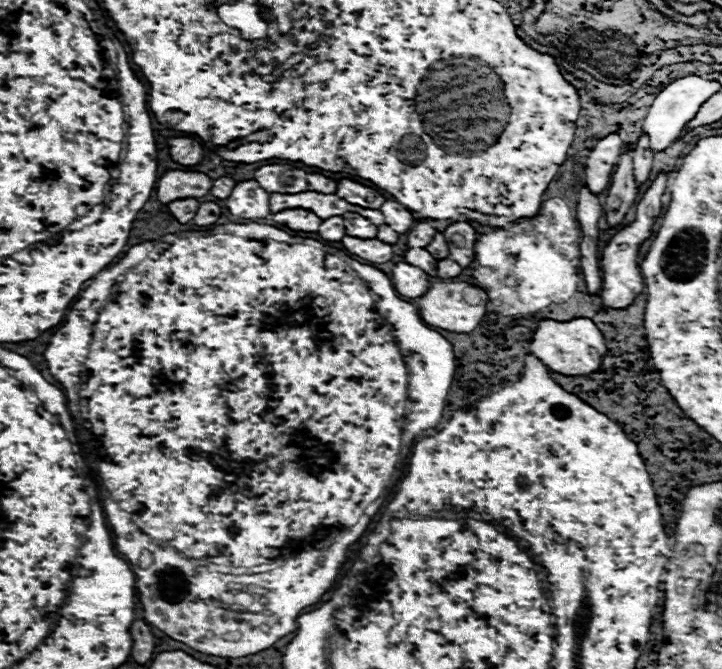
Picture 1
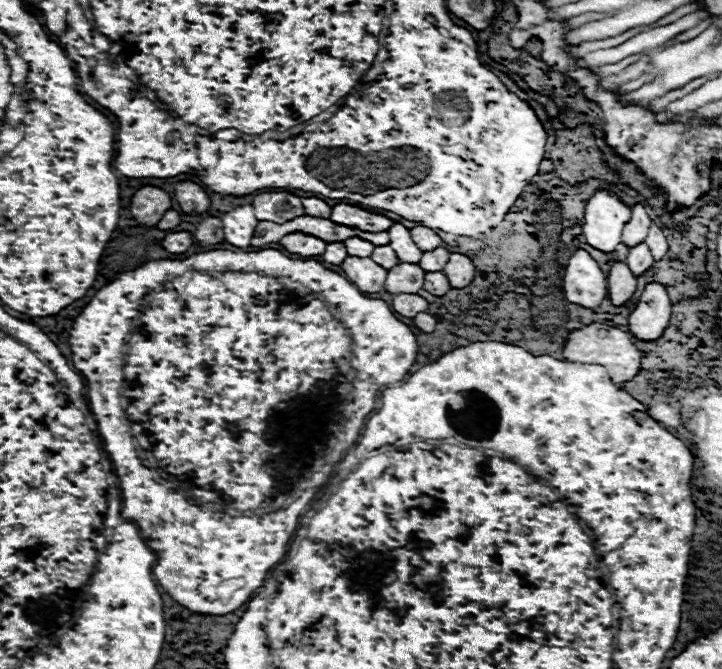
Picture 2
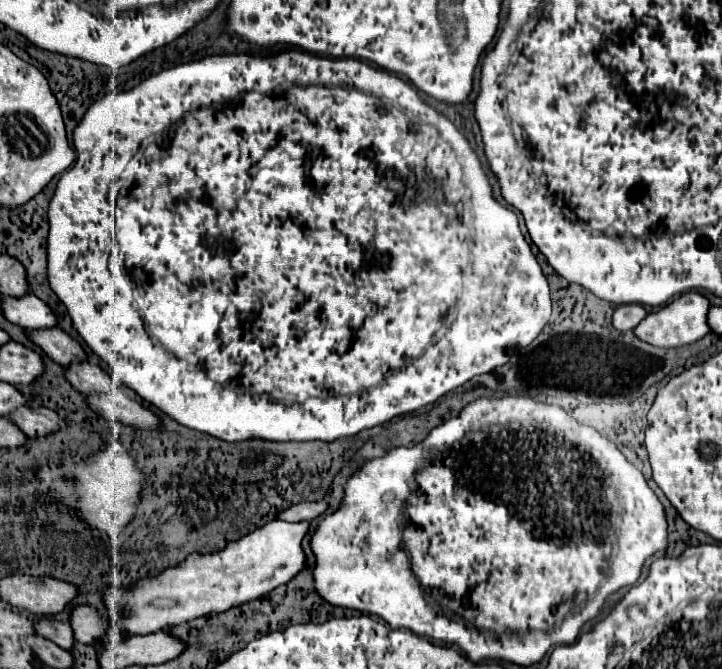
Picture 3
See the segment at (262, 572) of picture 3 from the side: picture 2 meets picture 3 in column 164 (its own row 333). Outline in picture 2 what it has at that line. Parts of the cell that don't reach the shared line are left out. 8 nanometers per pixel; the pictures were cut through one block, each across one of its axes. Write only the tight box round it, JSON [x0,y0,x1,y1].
[562,322,640,384]

